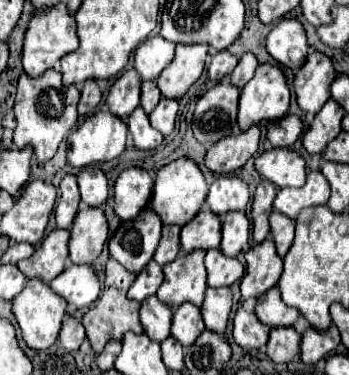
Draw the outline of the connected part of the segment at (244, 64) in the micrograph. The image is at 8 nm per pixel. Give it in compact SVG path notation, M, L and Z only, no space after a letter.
M246 53L246 55L242 55L242 59L238 61L238 65L236 65L236 69L232 71L232 77L230 77L230 83L234 85L234 87L238 87L238 89L242 89L250 79L252 79L252 75L254 75L254 69L258 67L258 61L256 61L256 57L252 55L252 53Z

